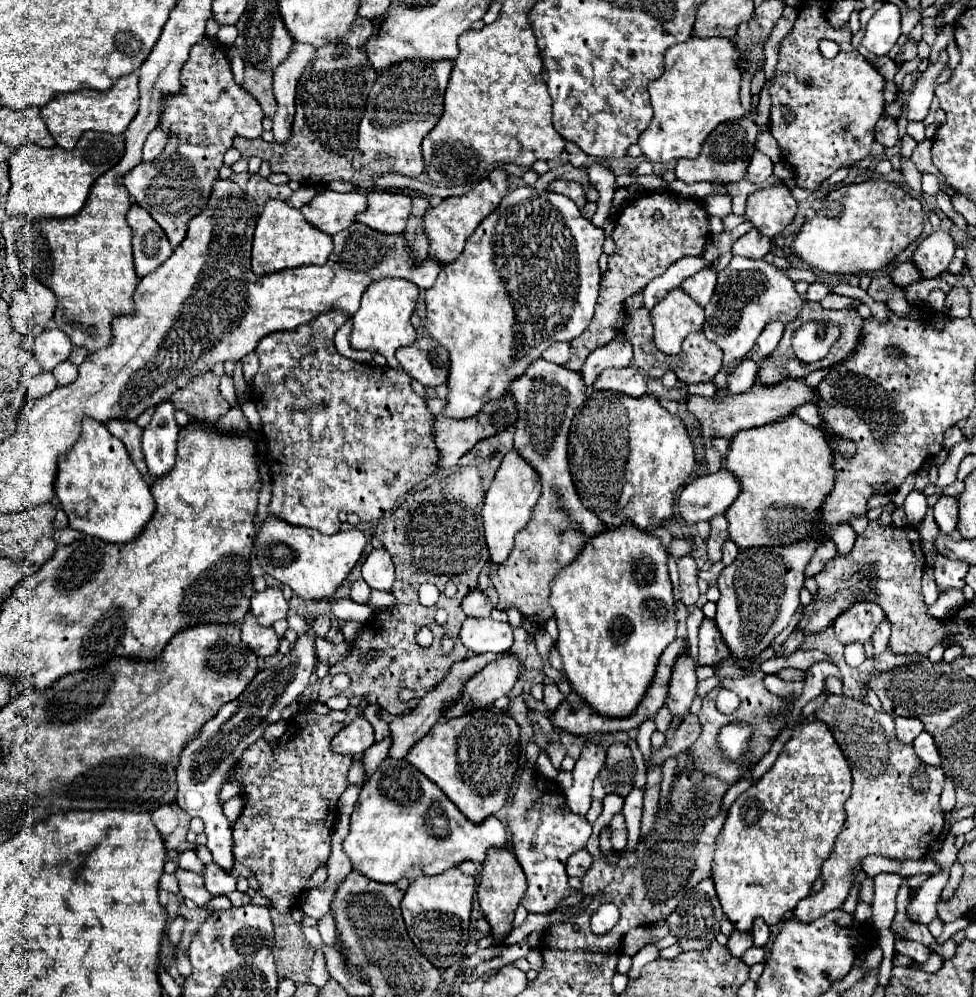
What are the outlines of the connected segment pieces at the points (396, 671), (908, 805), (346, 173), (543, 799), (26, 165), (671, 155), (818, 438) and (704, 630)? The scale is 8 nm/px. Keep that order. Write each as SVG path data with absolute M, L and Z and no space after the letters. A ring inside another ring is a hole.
M460 466L442 480L432 482L430 486L408 494L392 512L388 512L378 524L374 536L384 544L384 548L390 552L394 566L396 566L396 582L392 586L392 594L396 596L396 606L388 608L384 614L374 614L356 636L352 650L346 660L330 666L328 676L320 684L320 702L324 704L330 696L336 696L336 690L332 688L332 678L340 672L350 676L350 686L342 692L344 696L368 696L376 694L378 704L390 712L390 714L402 714L406 710L412 710L418 700L434 688L448 672L450 664L456 660L464 660L468 648L460 642L458 632L462 622L466 620L464 612L460 610L462 598L472 592L478 586L478 574L484 568L484 564L490 560L486 542L484 542L484 526L482 526L482 504L484 504L484 488L480 474L474 466ZM422 582L432 582L438 586L438 590L444 590L446 582L454 582L458 588L458 594L454 598L440 596L438 604L434 606L444 608L450 618L446 624L436 624L432 608L424 608L418 602L418 588ZM422 626L428 626L434 634L432 646L424 648L418 646L414 640ZM450 634L456 642L456 648L452 654L442 654L440 650L440 636ZM378 650L380 662L368 662L362 664L360 658L368 652ZM402 690L412 690L414 698L410 702L402 702L398 694Z
M830 694L816 710L816 718L826 722L838 746L842 748L854 776L852 794L844 804L846 822L838 834L832 854L822 864L824 888L812 898L804 898L794 908L798 922L810 924L830 910L838 910L850 894L856 876L862 874L862 860L870 854L892 860L922 860L928 848L938 842L944 812L938 806L944 788L944 772L916 758L912 746L898 742L894 734L894 718L876 712L848 696Z
M358 16L352 30L340 42L316 50L298 82L290 144L268 144L262 138L236 138L234 148L238 148L244 158L260 156L262 160L268 160L272 172L284 172L290 180L300 184L328 184L332 180L350 182L354 176L352 158L358 140L358 124L376 80L376 72L372 72L364 54L364 42L370 34L372 22Z
M526 766L514 794L514 802L508 810L508 828L512 834L514 854L528 878L528 890L522 898L524 908L538 914L554 912L570 894L564 864L568 856L586 846L588 838L592 836L592 824L586 818L572 814L568 806L564 806L564 792L556 782L532 774Z
M84 132L74 150L60 146L40 148L36 144L20 146L8 160L10 164L10 192L6 200L8 216L28 218L70 218L76 216L98 176L110 170L124 152L124 138L112 134Z
M688 38L684 44L676 44L668 48L666 52L666 66L664 74L658 80L652 80L648 84L650 102L654 108L654 118L650 126L640 134L638 146L642 148L642 154L650 162L670 162L680 158L698 158L702 152L702 144L708 138L708 134L726 120L742 118L744 108L740 104L740 68L738 68L738 54L734 50L734 44L728 38Z
M790 414L766 426L732 436L724 468L740 482L740 494L726 510L728 536L740 548L796 542L812 530L824 494L832 490L832 450L820 428Z
M704 618L702 626L700 626L700 656L698 656L698 664L708 664L714 666L722 660L730 658L730 648L728 644L722 640L720 630L716 628L716 622L710 618Z

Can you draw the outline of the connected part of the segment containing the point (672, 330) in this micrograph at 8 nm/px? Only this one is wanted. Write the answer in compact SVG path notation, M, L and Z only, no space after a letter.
M680 288L672 290L660 304L656 304L650 310L650 316L652 316L652 324L654 324L654 344L664 354L678 354L682 340L692 332L700 332L704 326L704 308L700 308Z

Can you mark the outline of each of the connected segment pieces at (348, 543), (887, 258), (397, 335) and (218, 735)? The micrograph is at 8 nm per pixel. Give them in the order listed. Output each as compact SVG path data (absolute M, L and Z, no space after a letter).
M268 516L256 536L254 550L266 574L288 584L302 600L330 600L360 560L366 542L364 532L356 528L326 536L316 528L296 528Z
M866 180L830 190L814 218L804 220L790 250L810 270L828 274L876 272L906 250L922 234L922 228L924 210L910 190L894 182Z
M382 278L372 282L368 290L362 296L360 308L352 318L352 334L350 334L350 346L354 350L368 350L368 352L378 352L388 360L388 366L400 368L396 364L396 348L408 346L416 340L416 330L410 324L410 316L416 308L418 300L418 286L410 280L400 280L400 278Z
M312 632L300 636L294 644L292 652L286 654L276 666L268 670L258 670L252 682L246 686L240 698L224 704L218 714L214 714L206 724L200 728L194 740L180 752L176 764L176 784L178 796L176 804L190 816L198 816L204 820L204 832L208 836L208 850L214 856L214 862L224 870L232 870L234 856L232 856L232 828L228 818L222 812L220 790L222 786L234 776L234 768L240 764L244 750L264 738L264 730L278 722L284 708L292 702L298 702L300 694L308 686L310 674L316 666L316 652L314 652L314 638Z

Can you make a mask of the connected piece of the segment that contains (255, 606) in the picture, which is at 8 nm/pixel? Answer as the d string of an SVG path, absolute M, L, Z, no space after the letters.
M266 588L264 592L256 592L250 602L250 612L256 616L260 626L272 626L276 620L286 618L288 600L282 596L280 588Z

